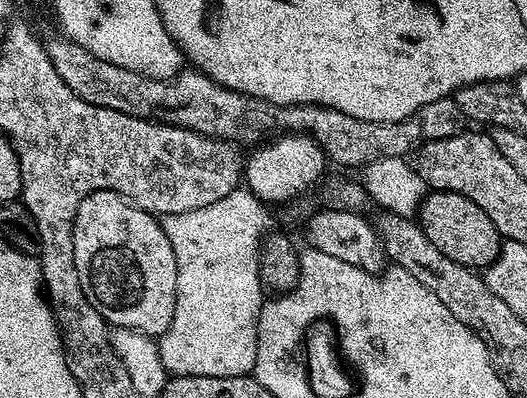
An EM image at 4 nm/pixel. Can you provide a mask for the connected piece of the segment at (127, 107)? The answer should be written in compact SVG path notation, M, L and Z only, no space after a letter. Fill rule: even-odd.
M66 37L47 39L45 46L47 58L57 69L57 73L73 93L91 105L113 109L117 113L125 113L129 117L138 119L154 119L157 123L168 123L174 127L184 127L214 139L225 139L232 145L244 143L247 149L262 145L280 135L310 135L324 156L343 167L366 168L369 163L376 163L379 159L401 159L418 152L429 141L437 141L445 137L453 137L464 130L465 111L454 98L444 97L437 101L429 101L429 105L421 105L417 113L405 117L401 121L392 123L378 123L377 121L361 121L361 117L349 117L349 113L341 113L341 109L332 107L318 107L312 103L298 103L297 105L280 105L270 103L264 99L252 99L238 91L231 91L215 83L208 75L198 69L184 69L171 79L154 79L145 77L141 73L133 73L133 69L121 69L121 65L113 65L109 61L101 61L89 49L81 49L73 40Z

